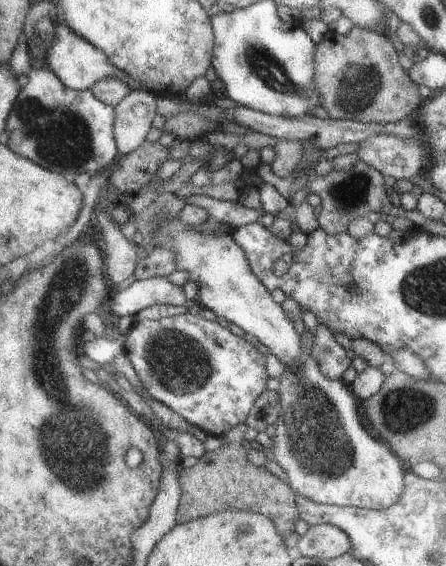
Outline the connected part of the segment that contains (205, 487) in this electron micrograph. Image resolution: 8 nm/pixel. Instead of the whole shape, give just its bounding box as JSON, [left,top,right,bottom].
[176,430,298,539]

